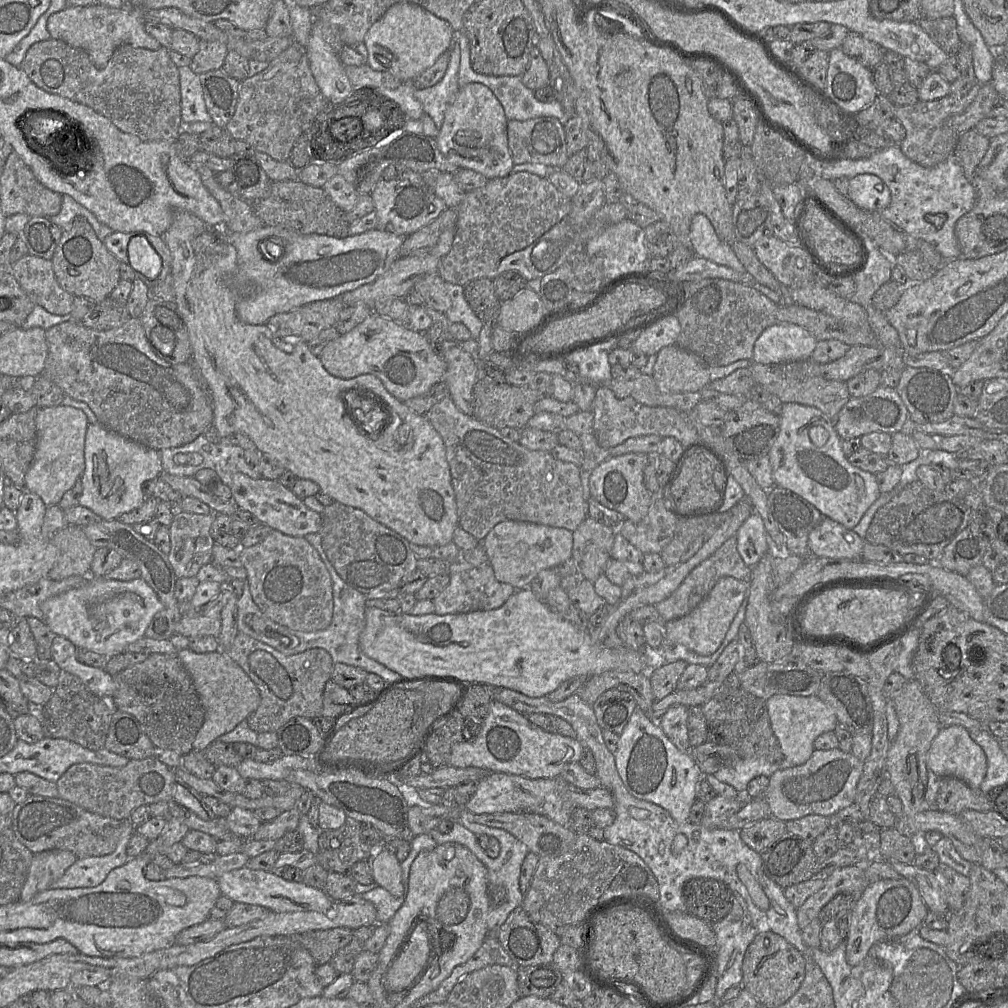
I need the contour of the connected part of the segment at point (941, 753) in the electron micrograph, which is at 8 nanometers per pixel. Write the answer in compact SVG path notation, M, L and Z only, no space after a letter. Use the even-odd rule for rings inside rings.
M959 725L940 728L927 754L926 764L927 769L937 776L958 778L974 791L979 791L987 773L987 758L983 749L970 737L969 732Z

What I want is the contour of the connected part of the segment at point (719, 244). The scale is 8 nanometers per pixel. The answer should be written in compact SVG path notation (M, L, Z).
M695 214L692 218L689 231L689 247L697 257L726 266L738 273L746 272L731 246L718 238L711 222L703 214Z

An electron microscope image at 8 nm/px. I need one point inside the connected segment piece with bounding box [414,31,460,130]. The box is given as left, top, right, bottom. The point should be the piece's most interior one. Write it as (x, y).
(435, 100)

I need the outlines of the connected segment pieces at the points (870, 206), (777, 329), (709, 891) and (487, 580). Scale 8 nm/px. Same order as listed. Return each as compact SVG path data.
M860 174L849 179L848 199L867 212L881 212L891 201L885 183L873 174Z
M792 323L767 327L754 344L752 362L786 363L810 359L817 344L805 328Z
M697 877L688 880L682 888L687 912L715 924L726 917L733 905L733 893L721 881Z
M459 560L450 565L449 576L448 586L431 600L435 607L434 614L462 614L497 609L516 592L512 585L501 583L495 578L493 568L489 563L473 566Z

